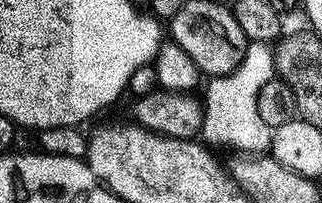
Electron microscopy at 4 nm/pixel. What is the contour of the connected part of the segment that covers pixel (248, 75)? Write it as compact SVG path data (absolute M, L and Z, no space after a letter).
M251 41L246 46L242 61L231 73L223 77L215 77L209 83L204 96L205 112L208 120L200 137L207 146L223 145L226 149L239 149L242 155L262 155L269 150L272 131L264 119L260 119L260 111L256 111L256 95L260 95L260 87L264 83L275 80L273 48L265 41Z

